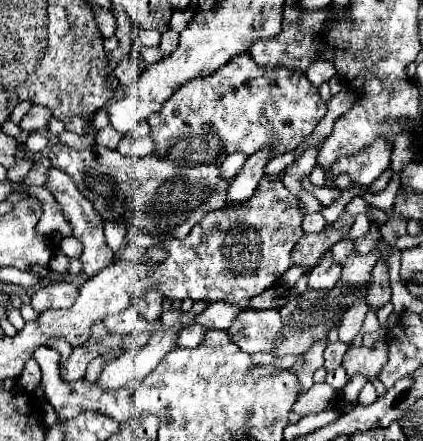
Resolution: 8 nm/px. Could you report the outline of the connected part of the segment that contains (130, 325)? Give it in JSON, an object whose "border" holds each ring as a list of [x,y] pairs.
{"border":[[[127,307],[125,311],[117,313],[117,315],[109,315],[105,317],[105,327],[109,329],[109,333],[117,333],[117,335],[127,335],[127,333],[137,333],[141,331],[141,315],[135,307]]]}

